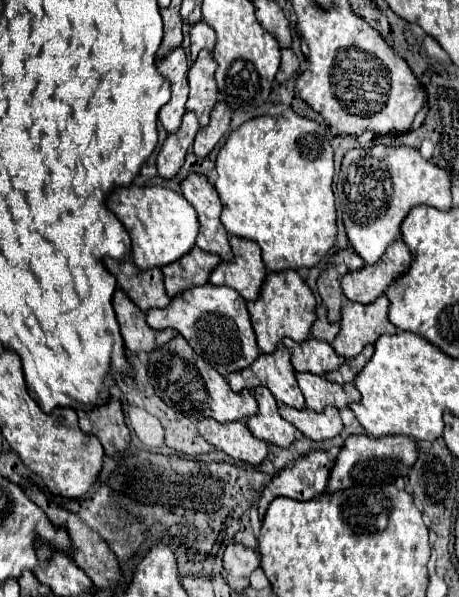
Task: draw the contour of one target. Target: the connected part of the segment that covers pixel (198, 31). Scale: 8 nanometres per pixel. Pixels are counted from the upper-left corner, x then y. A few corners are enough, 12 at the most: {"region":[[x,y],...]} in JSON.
{"region":[[204,20],[192,26],[192,60],[214,50],[216,32]]}

